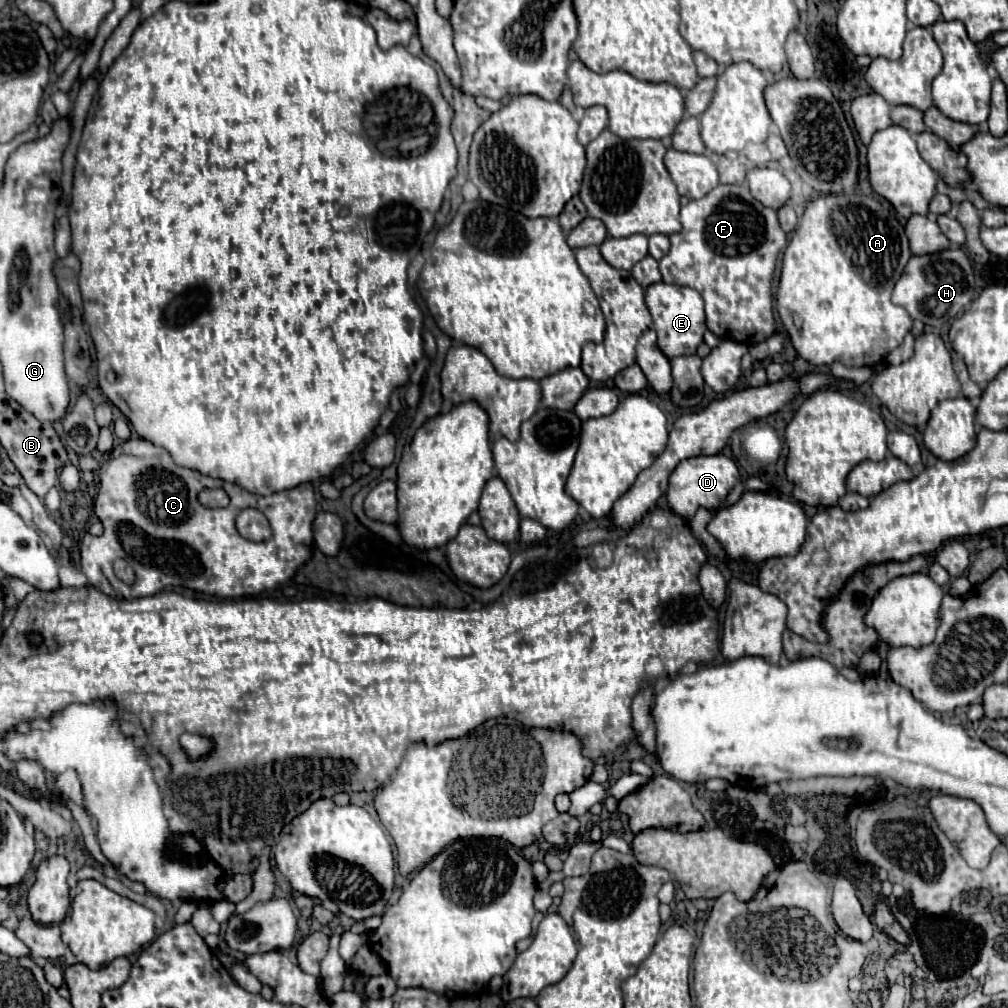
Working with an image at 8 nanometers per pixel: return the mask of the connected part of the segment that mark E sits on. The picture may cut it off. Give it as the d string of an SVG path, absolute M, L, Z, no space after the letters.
M654 283L646 289L646 305L652 315L654 329L658 333L658 347L664 351L668 359L696 353L696 347L702 343L702 335L706 331L704 301L700 299L698 291L680 285Z

